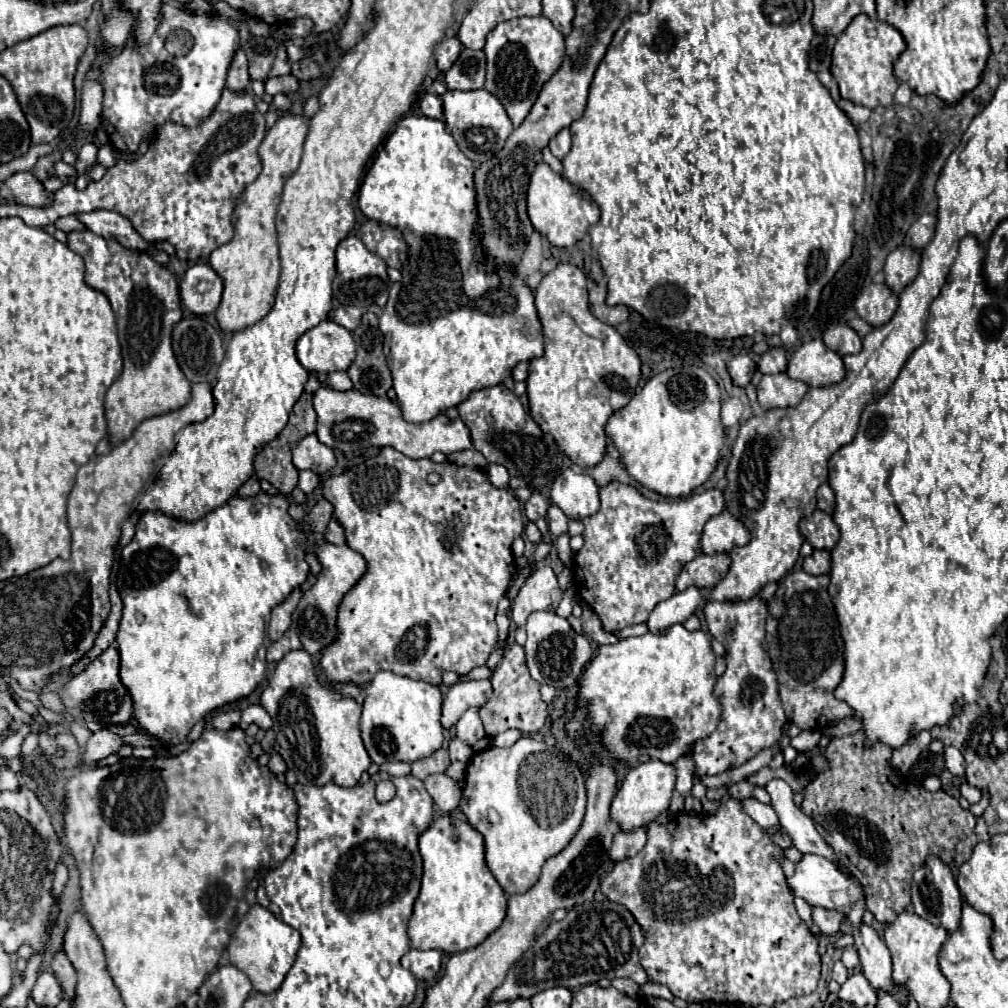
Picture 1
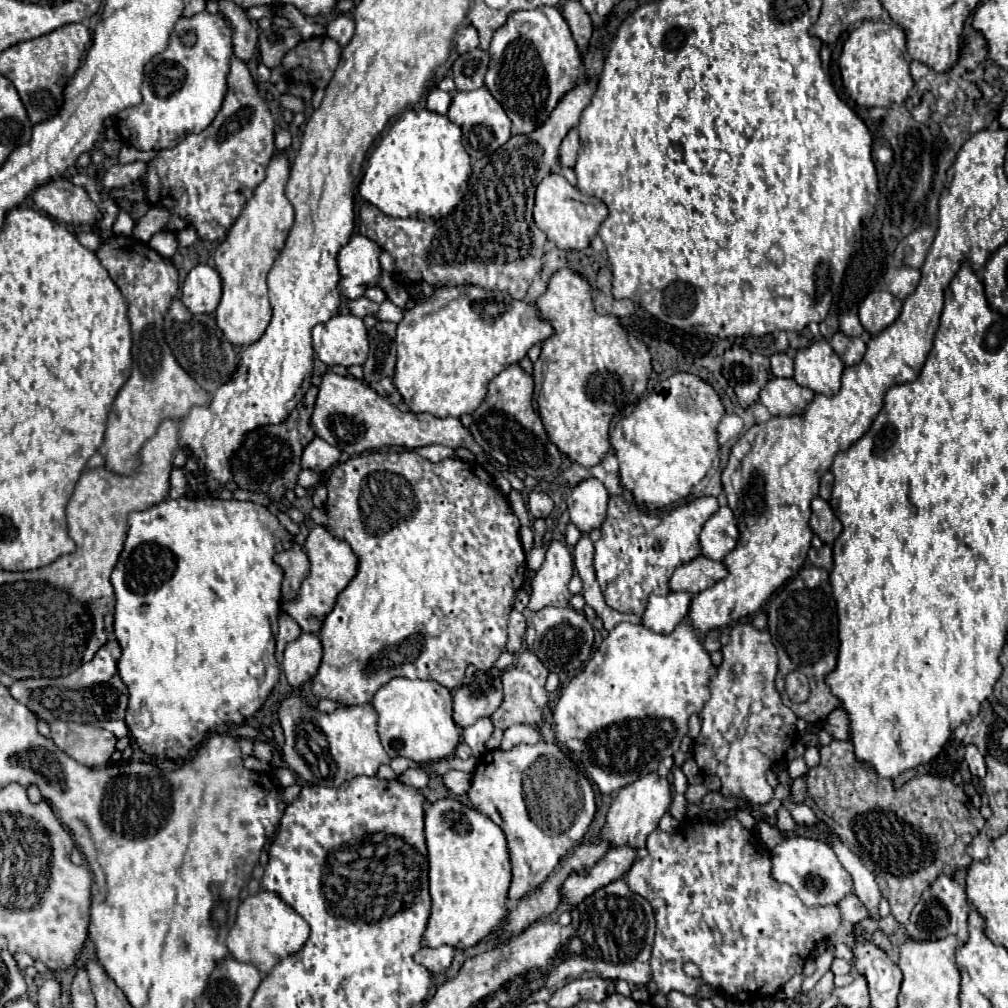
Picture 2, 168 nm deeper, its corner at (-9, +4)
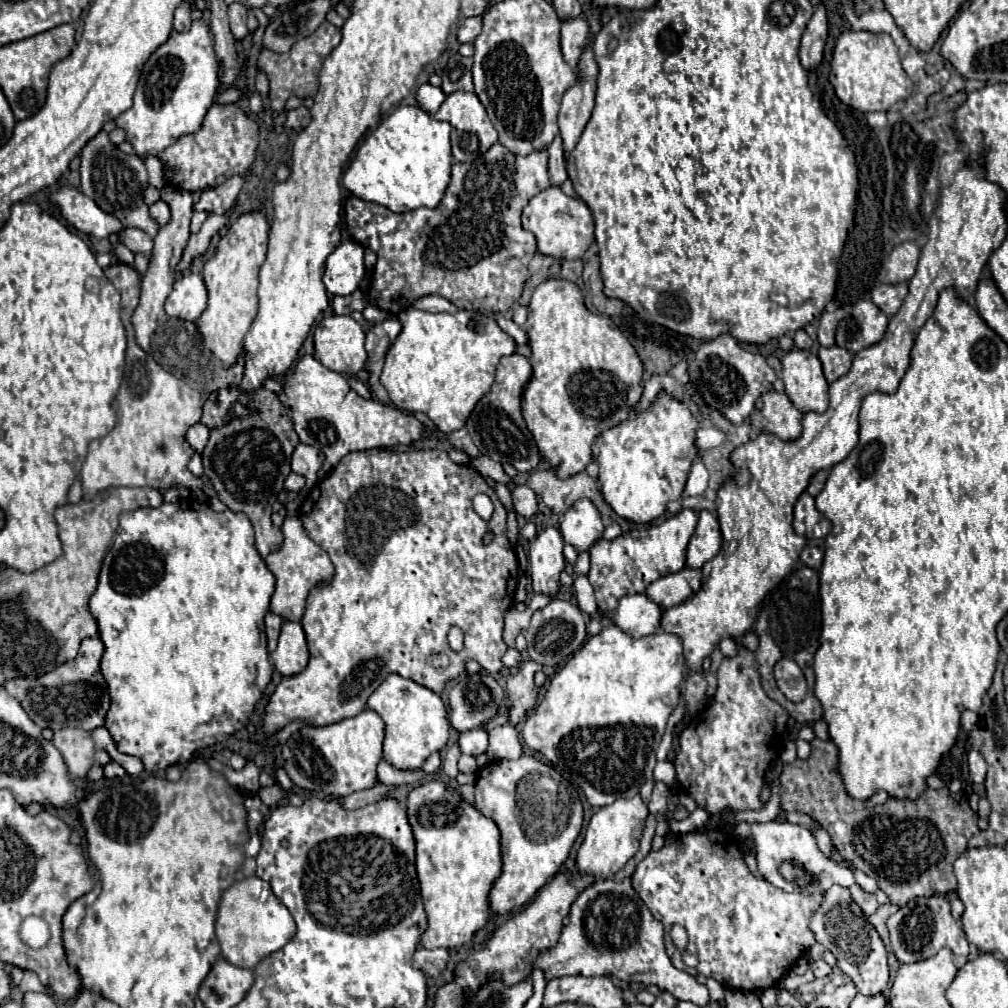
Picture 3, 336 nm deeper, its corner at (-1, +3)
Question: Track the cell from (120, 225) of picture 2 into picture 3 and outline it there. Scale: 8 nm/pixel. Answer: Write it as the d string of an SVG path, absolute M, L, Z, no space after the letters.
M124 227L124 229L118 233L118 239L120 239L120 243L124 243L132 253L144 253L144 255L150 257L152 239L150 239L144 231Z

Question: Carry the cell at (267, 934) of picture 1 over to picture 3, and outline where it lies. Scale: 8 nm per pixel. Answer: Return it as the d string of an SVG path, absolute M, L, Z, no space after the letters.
M248 877L234 883L228 891L224 891L218 907L216 939L220 943L226 961L238 967L254 969L258 961L282 949L294 937L294 931L296 931L294 917L274 895L272 887L266 881L258 877Z

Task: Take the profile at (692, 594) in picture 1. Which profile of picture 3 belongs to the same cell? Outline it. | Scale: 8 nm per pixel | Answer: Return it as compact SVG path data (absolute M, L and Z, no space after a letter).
M626 595L620 599L616 615L614 615L614 625L622 627L628 635L646 637L652 635L660 629L660 619L662 619L664 609L654 603L646 595Z

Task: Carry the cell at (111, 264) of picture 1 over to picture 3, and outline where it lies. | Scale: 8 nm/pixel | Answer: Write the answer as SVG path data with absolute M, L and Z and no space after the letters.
M114 263L104 269L104 275L114 283L122 295L120 317L128 335L126 349L126 367L124 381L120 385L118 397L114 401L116 427L102 439L90 443L88 455L82 463L82 487L84 497L96 495L98 491L118 485L118 487L154 487L164 491L172 485L184 485L188 489L202 487L202 481L192 475L186 465L192 457L192 449L186 443L186 431L200 421L204 399L198 391L188 387L182 379L176 379L172 373L164 371L140 345L134 337L132 313L138 307L142 279L132 265Z

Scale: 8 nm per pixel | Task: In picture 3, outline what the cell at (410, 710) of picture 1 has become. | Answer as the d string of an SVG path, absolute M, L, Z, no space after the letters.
M388 675L386 681L368 697L368 709L376 711L386 723L384 759L396 769L420 767L432 753L442 751L450 739L450 723L442 699L412 679Z

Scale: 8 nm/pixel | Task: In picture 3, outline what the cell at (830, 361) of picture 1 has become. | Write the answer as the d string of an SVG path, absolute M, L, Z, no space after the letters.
M790 349L782 357L782 373L786 395L800 411L826 411L828 407L828 381L822 371L820 359L802 349Z

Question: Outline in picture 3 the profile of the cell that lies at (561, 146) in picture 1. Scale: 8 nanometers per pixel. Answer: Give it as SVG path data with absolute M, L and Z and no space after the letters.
M556 135L554 141L548 145L548 153L550 153L550 163L548 163L548 171L552 177L554 185L562 185L568 175L566 175L566 161L564 161L564 151L562 151L562 137Z

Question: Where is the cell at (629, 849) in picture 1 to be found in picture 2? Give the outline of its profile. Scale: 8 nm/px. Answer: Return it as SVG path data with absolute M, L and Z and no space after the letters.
M610 848L590 870L574 872L562 884L562 900L570 906L580 904L594 890L622 878L634 862L634 848Z

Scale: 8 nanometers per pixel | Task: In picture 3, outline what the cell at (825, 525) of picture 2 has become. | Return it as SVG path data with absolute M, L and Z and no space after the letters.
M806 491L798 497L794 505L794 531L806 539L826 537L832 523L816 509L814 497Z

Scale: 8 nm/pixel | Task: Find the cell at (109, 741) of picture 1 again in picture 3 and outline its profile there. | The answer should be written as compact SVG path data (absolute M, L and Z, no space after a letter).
M64 727L54 731L52 743L62 753L70 775L74 779L86 777L86 773L94 765L94 753L96 753L92 733L82 731L80 727Z

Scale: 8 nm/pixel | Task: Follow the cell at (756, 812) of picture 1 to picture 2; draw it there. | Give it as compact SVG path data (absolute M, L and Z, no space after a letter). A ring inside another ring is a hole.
M748 620L736 622L730 630L730 642L722 646L722 664L718 666L714 678L710 680L710 700L704 704L700 712L700 736L694 742L692 754L702 770L702 774L716 774L722 782L722 796L738 796L748 798L752 804L766 804L770 802L774 790L766 782L766 772L772 768L772 762L780 762L786 754L786 750L794 744L796 738L796 714L782 704L782 698L778 690L774 688L774 676L778 668L778 656L776 648L770 640L768 630L756 630ZM720 748L728 748L726 760L718 760L716 752Z

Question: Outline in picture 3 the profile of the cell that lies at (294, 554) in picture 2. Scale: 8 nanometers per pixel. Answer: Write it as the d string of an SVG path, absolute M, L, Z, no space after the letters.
M272 381L272 389L262 389L250 401L242 395L242 403L256 409L254 415L232 419L222 429L210 431L210 441L202 453L204 475L212 481L218 499L230 511L242 511L254 525L256 549L266 559L270 553L282 547L282 531L272 523L272 503L284 487L286 477L290 475L290 457L294 447L300 443L294 423L288 415L288 407L280 401L282 385Z

